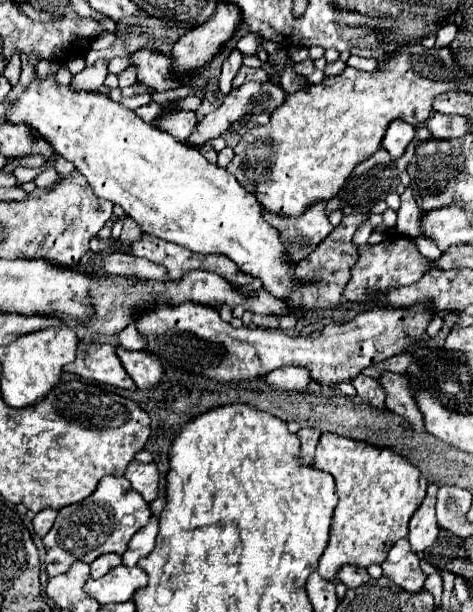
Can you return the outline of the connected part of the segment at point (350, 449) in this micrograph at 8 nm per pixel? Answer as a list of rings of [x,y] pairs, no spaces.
[[[326,432],[320,436],[314,468],[330,472],[334,476],[336,494],[338,494],[338,506],[334,508],[330,538],[328,538],[324,554],[320,556],[318,574],[326,580],[332,580],[336,570],[344,564],[354,564],[362,568],[370,564],[382,564],[388,556],[388,550],[394,546],[394,542],[408,536],[408,520],[414,514],[414,510],[422,504],[426,496],[428,480],[420,474],[420,470],[414,464],[410,464],[404,456],[396,454],[394,450],[378,448],[372,444],[366,444],[364,440],[350,440],[332,432]]]

